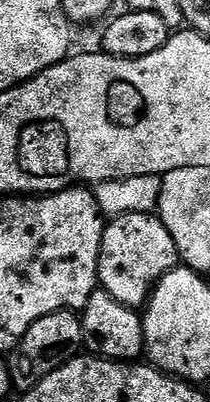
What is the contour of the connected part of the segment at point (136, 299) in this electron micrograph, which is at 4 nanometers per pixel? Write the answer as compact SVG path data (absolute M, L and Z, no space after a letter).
M135 214L110 219L105 226L97 278L100 287L115 302L134 310L141 310L149 303L153 289L164 276L178 267L177 247L163 222L156 215Z

